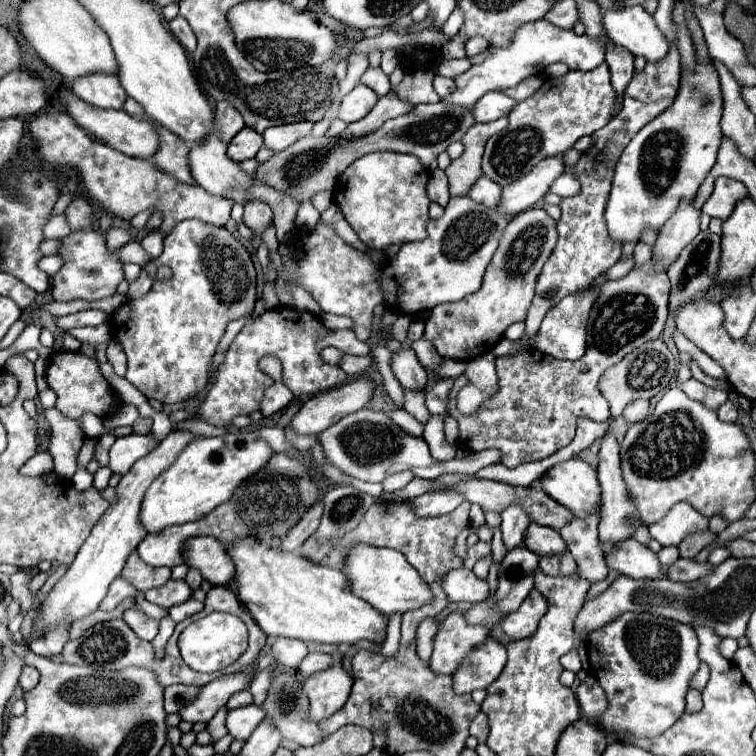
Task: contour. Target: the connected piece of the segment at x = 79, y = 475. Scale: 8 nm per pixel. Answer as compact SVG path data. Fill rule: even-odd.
M78 469L72 477L72 485L76 491L86 491L92 487L92 475L86 469Z

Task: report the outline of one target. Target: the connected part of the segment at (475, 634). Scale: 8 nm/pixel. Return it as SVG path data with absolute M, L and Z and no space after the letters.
M450 613L434 635L434 651L430 669L440 675L452 675L458 663L474 649L478 643L486 639L486 629L478 625L468 625L464 613Z

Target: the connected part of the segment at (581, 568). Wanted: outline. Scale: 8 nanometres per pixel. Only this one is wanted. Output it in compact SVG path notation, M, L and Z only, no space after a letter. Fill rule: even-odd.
M590 515L586 519L572 519L566 527L560 529L560 535L568 545L568 551L574 555L574 561L578 563L578 575L582 575L582 579L590 583L602 581L608 575L596 527L598 515Z

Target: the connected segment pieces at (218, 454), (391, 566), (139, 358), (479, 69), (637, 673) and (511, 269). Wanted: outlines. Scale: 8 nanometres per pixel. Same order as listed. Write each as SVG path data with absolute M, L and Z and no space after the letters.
M252 431L194 439L176 457L176 461L148 487L140 511L144 529L148 533L160 533L170 525L182 525L206 517L218 503L230 499L234 487L238 487L242 479L248 479L250 475L254 475L254 471L260 471L260 467L268 463L270 455L272 449L268 447L268 443Z
M356 545L350 551L342 571L346 571L346 577L350 577L352 591L358 597L366 599L372 607L376 607L384 615L392 615L392 613L402 615L406 611L420 609L428 603L432 603L432 599L434 599L428 583L406 561L406 557L402 553L398 553L396 549L376 549L370 545Z
M198 219L182 221L164 239L164 253L150 261L144 269L148 275L156 275L156 269L168 265L172 279L154 281L152 289L140 299L128 299L110 315L110 329L114 339L122 345L128 357L126 379L136 385L148 399L156 399L162 405L180 403L198 395L210 379L212 357L226 331L226 325L234 319L242 319L254 311L256 295L256 271L248 251L228 233L224 227L212 227Z
M544 19L526 23L516 31L514 43L510 47L490 47L490 57L484 59L482 65L474 65L468 71L460 73L456 81L456 89L446 95L442 101L460 107L472 107L484 93L492 89L508 89L516 87L526 77L542 73L550 63L566 63L570 69L594 69L604 61L604 47L590 39L588 35L576 35L572 29L560 29Z
M624 613L604 627L592 631L588 635L588 661L590 673L598 679L608 697L608 709L598 719L598 725L618 735L634 735L634 737L654 737L662 731L670 729L676 719L684 713L684 697L688 691L690 677L698 671L698 637L692 627L684 623L670 621L666 617L656 617L652 613Z
M542 207L518 213L502 233L500 245L486 269L482 287L456 303L434 307L426 321L424 337L432 341L436 351L446 359L472 359L482 355L486 345L490 351L512 323L526 319L526 311L534 299L536 279L554 251L556 241L556 221Z

